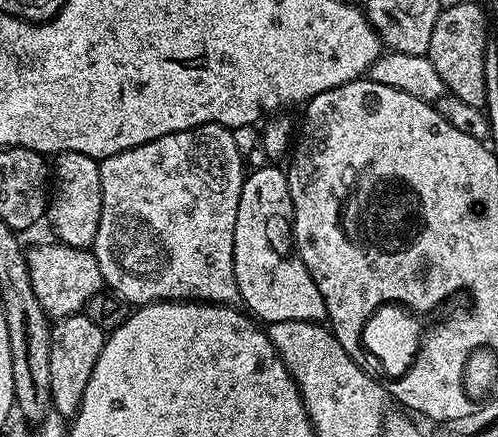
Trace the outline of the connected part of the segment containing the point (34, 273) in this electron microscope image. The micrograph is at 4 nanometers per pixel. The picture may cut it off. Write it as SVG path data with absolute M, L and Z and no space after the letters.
M52 244L35 245L26 250L29 279L33 283L37 303L41 303L48 318L72 317L75 313L84 312L91 298L104 288L101 267L90 248Z

